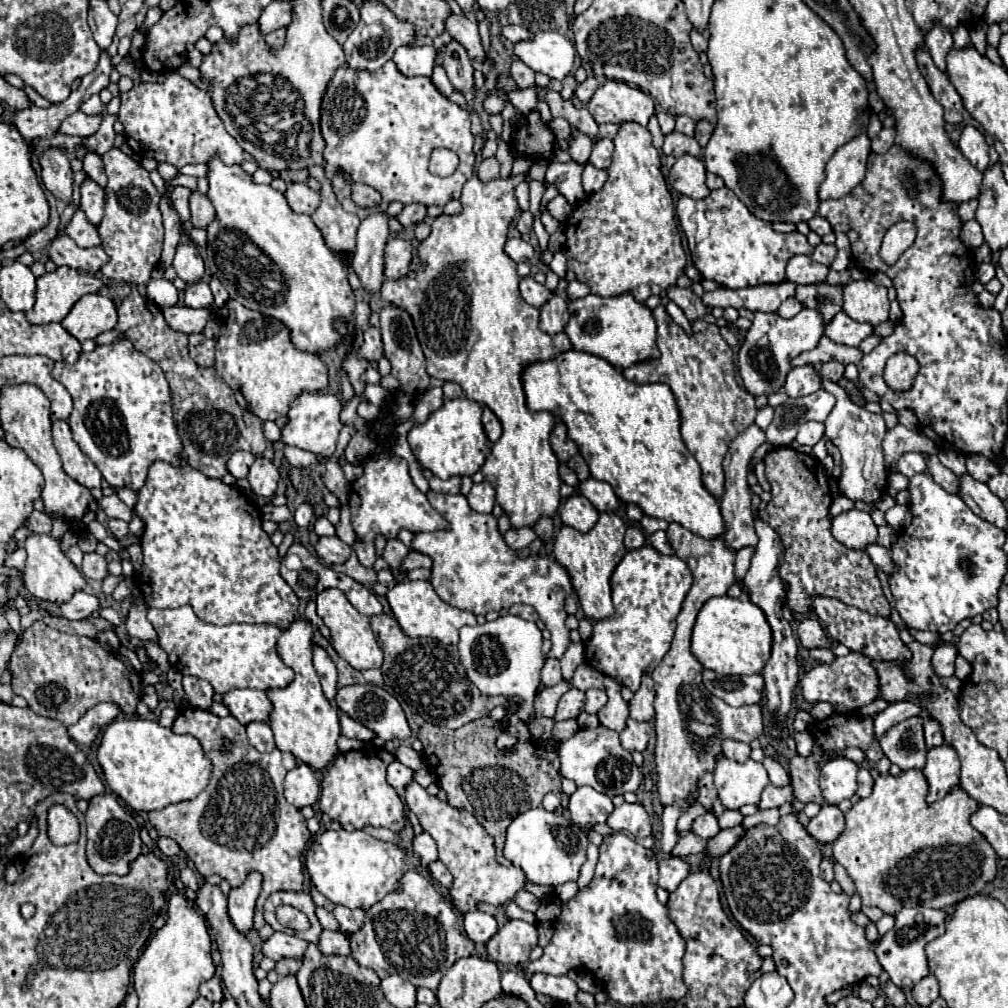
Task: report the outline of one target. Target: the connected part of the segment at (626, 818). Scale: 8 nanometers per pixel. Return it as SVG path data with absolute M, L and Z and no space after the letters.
M623 803L615 807L615 811L609 815L607 825L619 833L625 831L633 837L647 837L651 835L651 821L647 811L639 803Z

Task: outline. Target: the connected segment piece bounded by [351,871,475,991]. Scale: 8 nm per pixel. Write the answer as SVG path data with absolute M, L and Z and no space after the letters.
M407 871L399 881L399 891L385 895L377 905L367 909L365 925L351 935L351 951L353 951L353 959L359 965L373 969L381 979L387 973L399 975L401 979L413 983L415 987L427 987L435 991L441 977L445 975L445 969L449 969L457 959L473 955L475 943L467 935L463 935L453 907L437 893L433 883L417 871Z

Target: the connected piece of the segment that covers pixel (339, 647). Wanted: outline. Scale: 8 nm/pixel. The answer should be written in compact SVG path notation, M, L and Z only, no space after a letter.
M325 589L323 593L317 595L317 615L325 621L325 625L331 631L331 643L337 651L337 655L341 659L345 659L351 667L355 669L371 669L371 667L379 667L383 663L383 651L377 645L377 639L371 631L369 625L369 617L361 615L345 597L345 593L341 593L339 589Z

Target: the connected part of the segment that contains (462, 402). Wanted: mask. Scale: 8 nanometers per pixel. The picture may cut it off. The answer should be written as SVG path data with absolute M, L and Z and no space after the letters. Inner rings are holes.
M447 399L441 409L437 409L423 425L409 431L409 445L417 461L427 467L439 479L449 479L453 475L473 475L481 469L487 455L491 453L491 443L481 425L481 405L469 399Z

